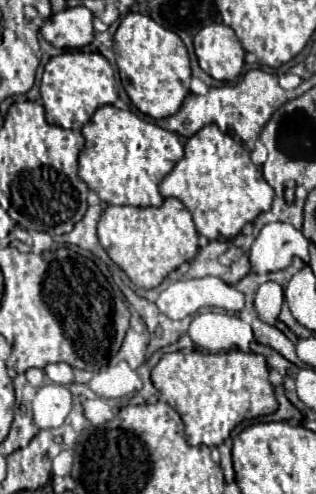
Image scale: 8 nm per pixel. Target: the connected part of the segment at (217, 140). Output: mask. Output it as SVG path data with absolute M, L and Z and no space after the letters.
M216 124L200 128L184 144L184 158L164 176L160 184L164 198L178 198L190 212L200 236L208 240L234 240L242 226L272 206L274 190L262 176L262 170L250 160L250 152Z

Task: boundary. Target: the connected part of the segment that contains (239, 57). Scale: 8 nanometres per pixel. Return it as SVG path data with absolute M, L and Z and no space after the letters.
M226 24L204 26L194 36L194 50L200 68L214 80L230 82L242 72L246 52L234 30Z

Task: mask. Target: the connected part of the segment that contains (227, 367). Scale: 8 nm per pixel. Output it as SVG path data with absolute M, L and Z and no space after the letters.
M170 352L154 366L152 382L160 398L180 414L186 440L192 446L218 446L240 422L272 414L278 408L274 388L268 380L266 358L254 352Z

